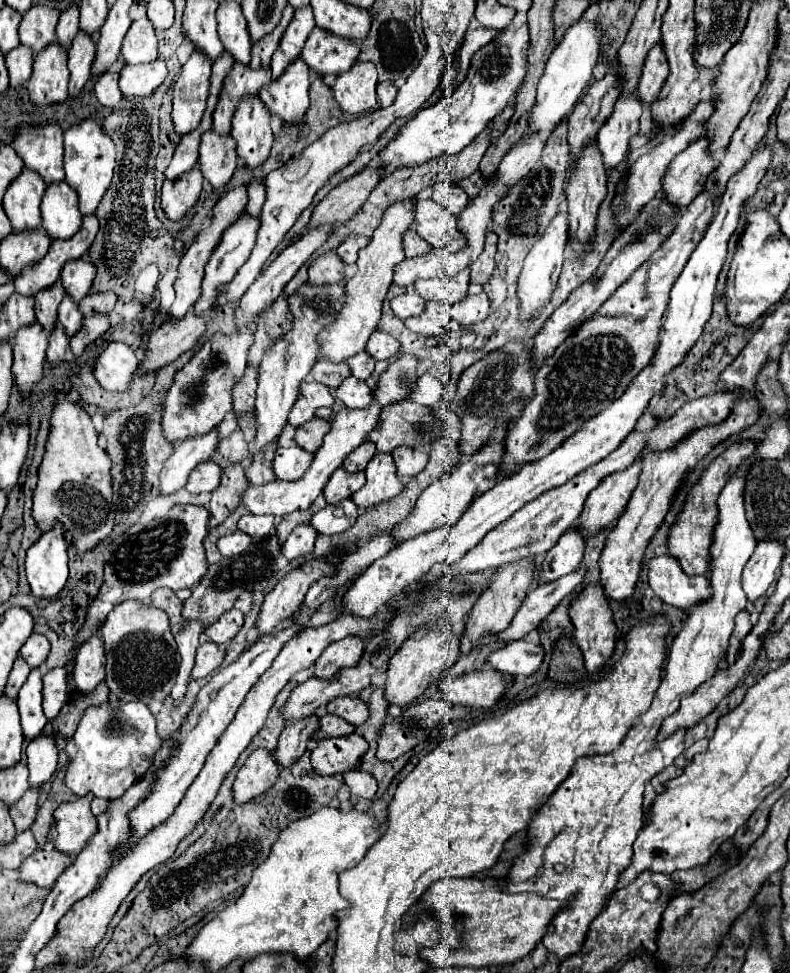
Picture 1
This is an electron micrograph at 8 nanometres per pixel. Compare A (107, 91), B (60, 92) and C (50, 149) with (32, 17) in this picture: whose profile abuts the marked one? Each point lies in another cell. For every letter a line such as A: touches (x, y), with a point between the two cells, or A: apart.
A: apart
B: touches (45, 46)
C: apart

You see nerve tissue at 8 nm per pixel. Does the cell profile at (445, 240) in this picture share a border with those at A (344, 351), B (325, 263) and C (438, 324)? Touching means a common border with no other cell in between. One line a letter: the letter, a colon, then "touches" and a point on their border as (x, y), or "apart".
A: touches (413, 216)
B: apart
C: apart

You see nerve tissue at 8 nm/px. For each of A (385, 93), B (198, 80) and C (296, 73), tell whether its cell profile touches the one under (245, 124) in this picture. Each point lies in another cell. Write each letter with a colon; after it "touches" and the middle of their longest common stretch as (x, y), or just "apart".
A: apart
B: apart
C: touches (264, 104)

